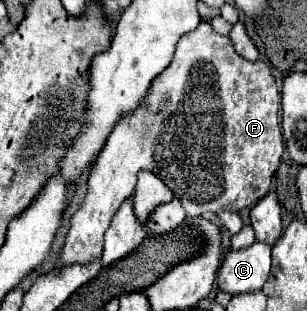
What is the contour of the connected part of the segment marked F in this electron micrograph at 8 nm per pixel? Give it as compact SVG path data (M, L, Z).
M201 22L193 32L183 34L177 42L171 64L153 80L145 102L139 108L121 118L107 138L95 166L87 180L87 196L79 210L71 218L67 240L59 252L59 260L53 270L69 264L87 264L99 260L103 254L103 234L111 224L119 204L133 194L135 176L139 170L151 170L157 174L181 200L187 218L197 218L203 212L239 212L253 206L271 190L273 174L283 156L283 136L279 128L279 104L281 94L277 82L263 60L249 62L239 56L229 40L213 32L209 22Z

